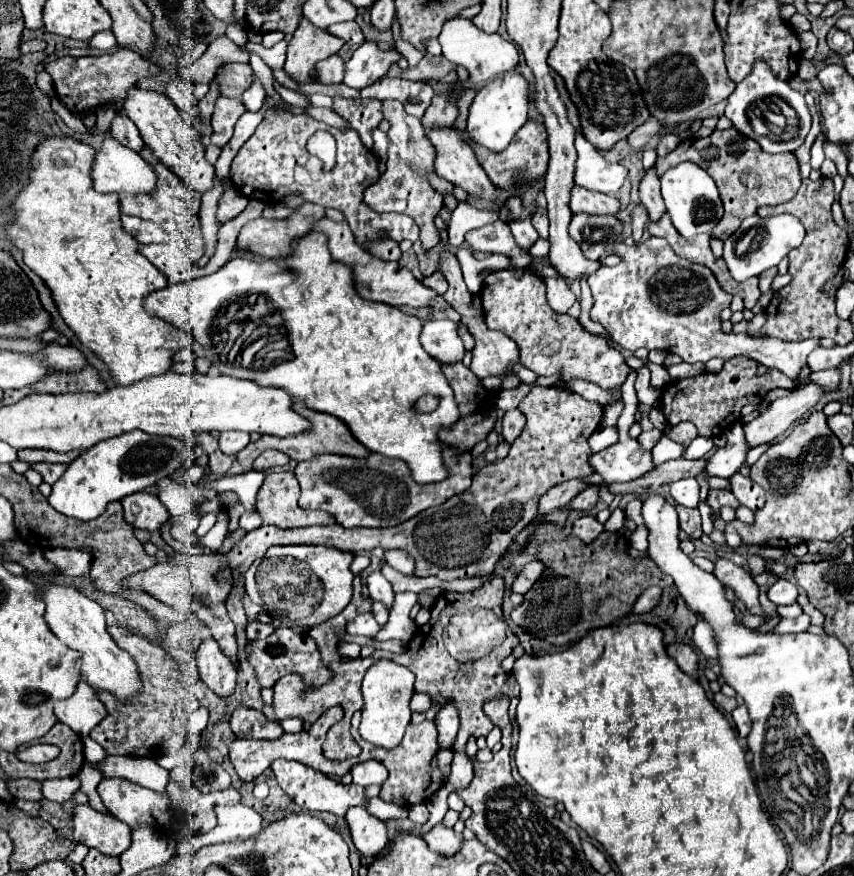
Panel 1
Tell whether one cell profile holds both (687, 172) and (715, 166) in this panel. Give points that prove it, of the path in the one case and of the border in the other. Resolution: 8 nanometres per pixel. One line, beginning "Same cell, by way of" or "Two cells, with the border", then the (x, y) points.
Two cells, with the border (660, 178), (679, 163), (691, 162), (704, 169), (715, 180), (724, 205), (724, 215), (721, 222), (717, 223), (717, 226), (713, 229), (711, 235)

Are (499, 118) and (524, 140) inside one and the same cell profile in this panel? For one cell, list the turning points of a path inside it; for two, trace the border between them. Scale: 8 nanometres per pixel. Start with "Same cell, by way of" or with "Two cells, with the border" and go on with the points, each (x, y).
Two cells, with the border (466, 134), (475, 143), (481, 144), (491, 151), (499, 152), (507, 148), (507, 145), (511, 143), (514, 136), (528, 122)

